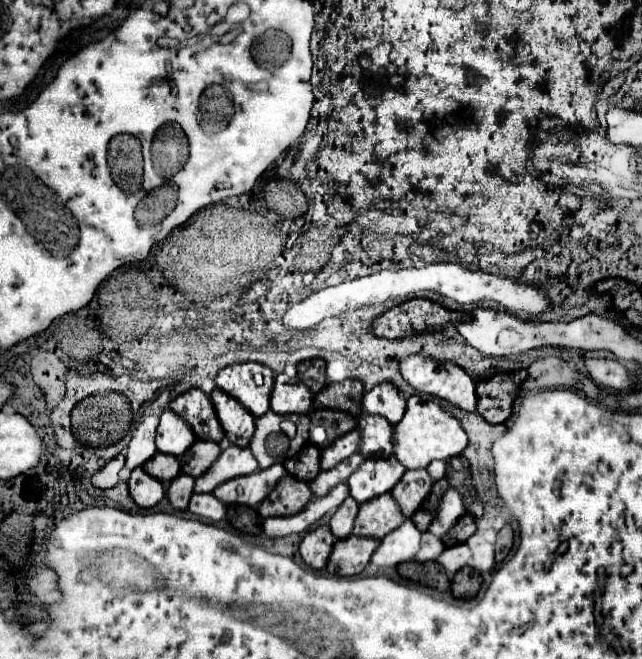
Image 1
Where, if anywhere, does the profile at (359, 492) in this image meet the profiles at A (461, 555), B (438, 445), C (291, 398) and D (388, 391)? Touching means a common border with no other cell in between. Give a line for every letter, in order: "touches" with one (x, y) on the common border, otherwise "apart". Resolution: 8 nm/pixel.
A: apart
B: touches (400, 462)
C: apart
D: apart

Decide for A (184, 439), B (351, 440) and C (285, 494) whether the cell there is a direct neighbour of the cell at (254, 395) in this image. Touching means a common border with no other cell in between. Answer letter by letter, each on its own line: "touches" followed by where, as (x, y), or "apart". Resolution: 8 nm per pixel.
A: apart
B: apart
C: apart

